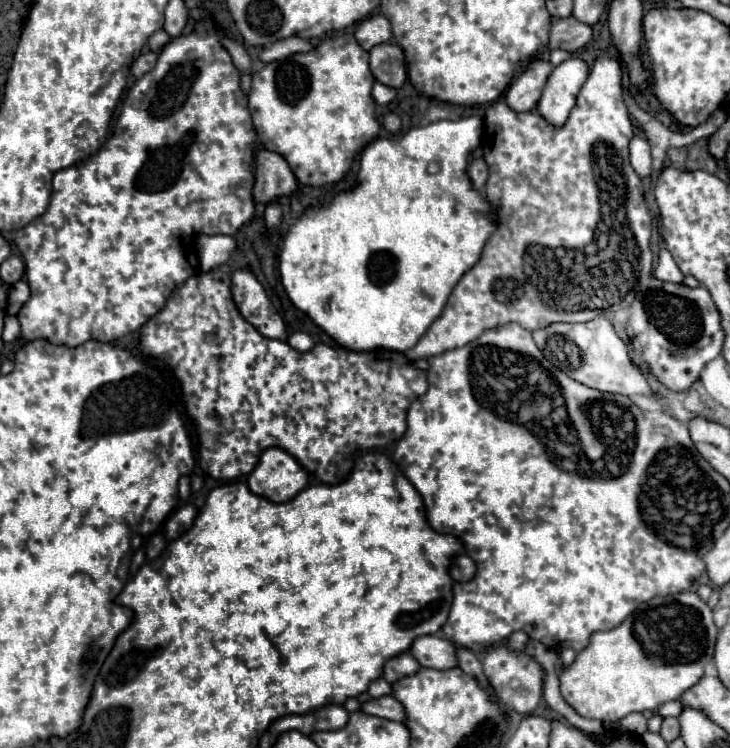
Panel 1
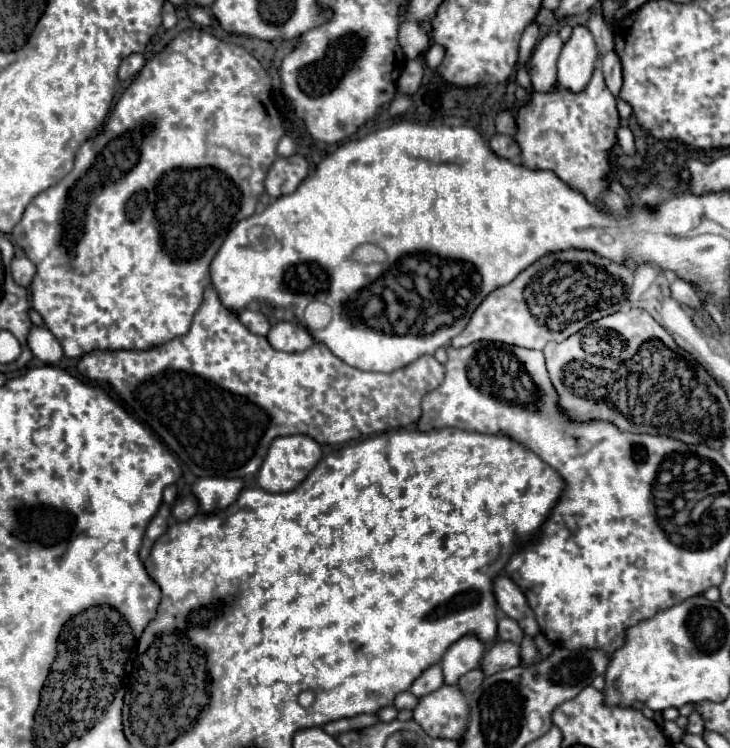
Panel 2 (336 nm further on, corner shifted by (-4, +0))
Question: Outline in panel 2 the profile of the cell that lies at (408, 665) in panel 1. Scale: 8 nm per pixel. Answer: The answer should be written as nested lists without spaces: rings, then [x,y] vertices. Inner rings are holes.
[[[435,663],[431,667],[427,667],[415,681],[413,685],[409,687],[409,691],[415,695],[415,697],[423,697],[431,691],[437,691],[439,687],[443,687],[445,679],[443,679],[443,671],[441,671],[441,665]]]

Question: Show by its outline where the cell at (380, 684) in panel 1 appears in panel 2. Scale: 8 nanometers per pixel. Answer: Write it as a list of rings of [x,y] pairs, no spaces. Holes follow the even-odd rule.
[[[403,691],[403,693],[399,693],[399,695],[395,697],[395,707],[397,707],[397,709],[413,709],[415,703],[417,703],[417,697],[411,695],[409,691]]]

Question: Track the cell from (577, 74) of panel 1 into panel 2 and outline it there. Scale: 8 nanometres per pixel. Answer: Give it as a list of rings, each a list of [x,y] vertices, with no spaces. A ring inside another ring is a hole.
[[[577,25],[571,39],[563,45],[559,63],[557,63],[557,83],[559,87],[579,93],[587,87],[589,75],[597,65],[597,49],[593,35],[587,27]]]

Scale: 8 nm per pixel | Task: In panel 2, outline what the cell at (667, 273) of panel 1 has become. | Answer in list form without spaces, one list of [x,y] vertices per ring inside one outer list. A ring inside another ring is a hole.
[[[679,277],[671,283],[671,297],[677,299],[679,303],[683,303],[683,305],[693,307],[693,309],[699,309],[701,307],[701,299],[697,297],[695,289],[687,281],[683,281]]]

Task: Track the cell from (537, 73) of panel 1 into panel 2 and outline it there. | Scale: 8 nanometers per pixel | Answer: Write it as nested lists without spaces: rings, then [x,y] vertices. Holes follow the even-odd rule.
[[[547,33],[539,45],[535,47],[531,59],[529,59],[529,73],[531,73],[531,85],[537,93],[547,93],[555,87],[557,77],[557,59],[563,49],[563,43],[557,33]]]

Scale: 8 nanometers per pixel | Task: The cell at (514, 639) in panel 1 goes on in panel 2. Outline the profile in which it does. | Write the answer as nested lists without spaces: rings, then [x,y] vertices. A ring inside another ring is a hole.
[[[501,617],[501,619],[499,619],[497,635],[499,635],[501,641],[511,641],[511,643],[515,643],[515,645],[519,645],[521,639],[523,639],[521,627],[517,625],[517,621],[513,621],[513,619],[509,619],[509,617]]]

